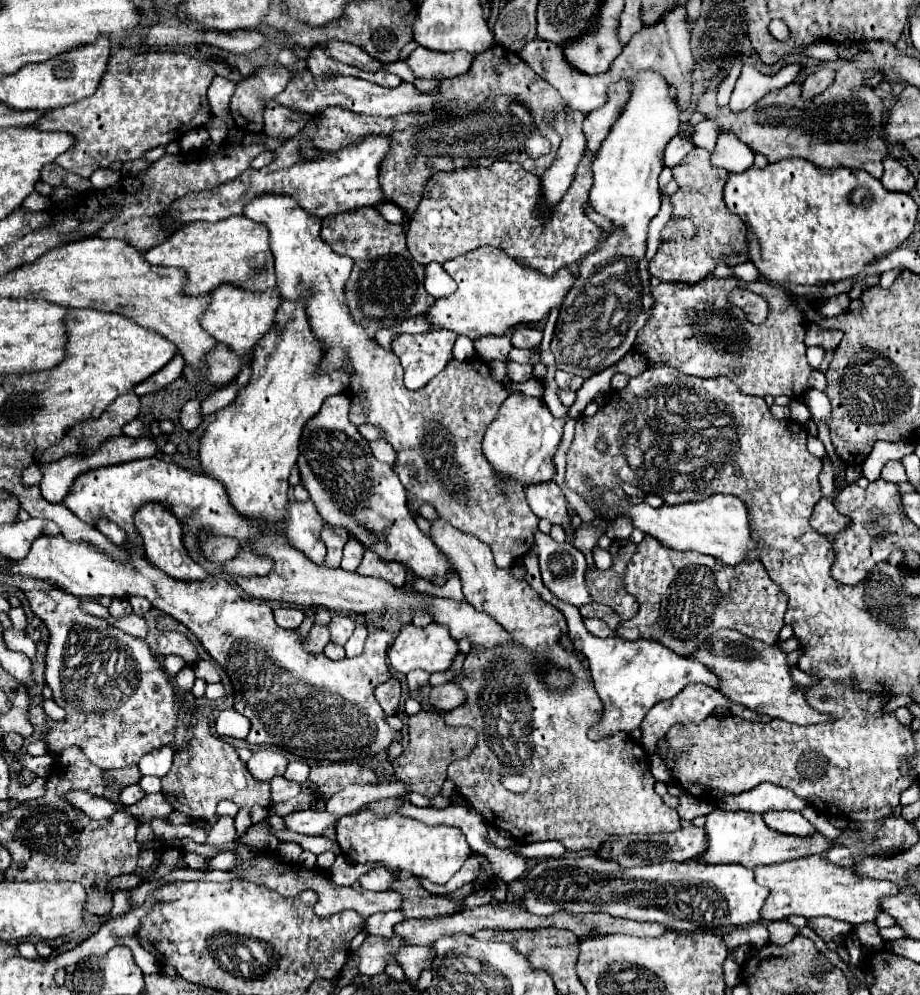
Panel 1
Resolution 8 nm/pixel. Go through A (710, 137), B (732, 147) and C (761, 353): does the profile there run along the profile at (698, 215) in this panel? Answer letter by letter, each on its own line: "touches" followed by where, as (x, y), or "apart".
A: touches (703, 148)
B: touches (716, 167)
C: touches (687, 282)

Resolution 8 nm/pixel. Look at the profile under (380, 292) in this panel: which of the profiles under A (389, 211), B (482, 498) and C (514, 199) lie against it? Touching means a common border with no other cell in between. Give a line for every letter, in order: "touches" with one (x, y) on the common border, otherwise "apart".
A: touches (385, 218)
B: touches (346, 281)
C: touches (408, 249)

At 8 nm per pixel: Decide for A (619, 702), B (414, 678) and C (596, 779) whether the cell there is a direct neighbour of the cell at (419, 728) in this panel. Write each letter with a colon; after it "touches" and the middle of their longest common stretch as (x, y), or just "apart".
A: apart
B: apart
C: touches (460, 726)

